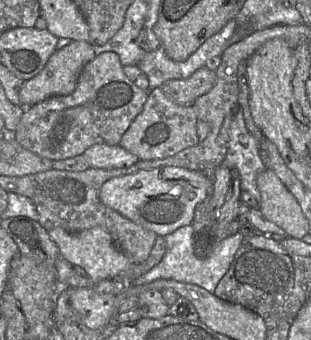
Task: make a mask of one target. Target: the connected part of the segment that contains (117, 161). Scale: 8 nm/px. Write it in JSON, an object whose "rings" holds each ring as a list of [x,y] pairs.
{"rings":[[[94,144],[83,153],[91,168],[113,169],[129,167],[139,158],[120,145]]]}

